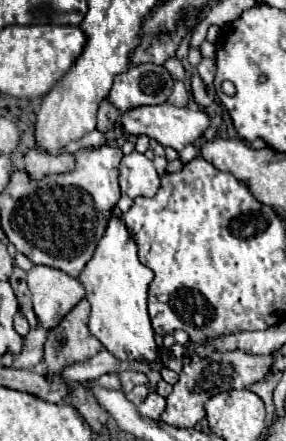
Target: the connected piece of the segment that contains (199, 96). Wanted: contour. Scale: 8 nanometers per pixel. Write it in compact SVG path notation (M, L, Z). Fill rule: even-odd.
M196 72L192 74L192 94L196 104L200 104L202 108L208 108L214 102L214 96L208 92L208 86L202 82L202 78Z

